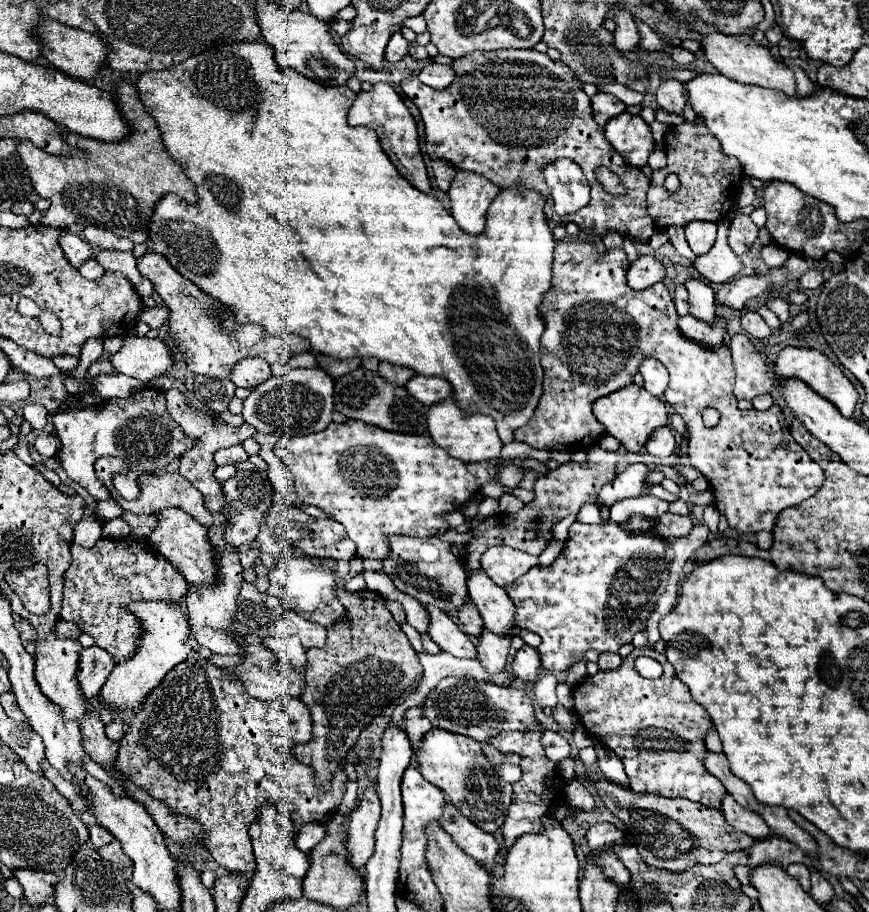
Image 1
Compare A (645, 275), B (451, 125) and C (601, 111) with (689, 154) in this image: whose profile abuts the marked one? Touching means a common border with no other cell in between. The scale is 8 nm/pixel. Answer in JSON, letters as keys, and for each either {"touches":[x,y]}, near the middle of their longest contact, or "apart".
{"A":"apart","B":{"touches":[647,206]},"C":"apart"}

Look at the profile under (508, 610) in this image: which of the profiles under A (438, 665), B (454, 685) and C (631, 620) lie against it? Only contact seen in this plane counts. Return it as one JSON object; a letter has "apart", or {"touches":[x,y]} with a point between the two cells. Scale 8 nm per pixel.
{"A":"apart","B":"apart","C":{"touches":[513,604]}}

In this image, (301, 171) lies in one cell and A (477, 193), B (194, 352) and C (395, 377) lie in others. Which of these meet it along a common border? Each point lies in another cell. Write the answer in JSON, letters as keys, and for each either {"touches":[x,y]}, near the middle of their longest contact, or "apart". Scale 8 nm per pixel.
{"A":{"touches":[485,220]},"B":{"touches":[227,304]},"C":{"touches":[398,365]}}

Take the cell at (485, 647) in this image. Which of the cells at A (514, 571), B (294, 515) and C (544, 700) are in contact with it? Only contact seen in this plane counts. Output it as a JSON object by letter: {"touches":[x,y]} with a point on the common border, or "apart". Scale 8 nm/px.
{"A":"apart","B":"apart","C":"apart"}

